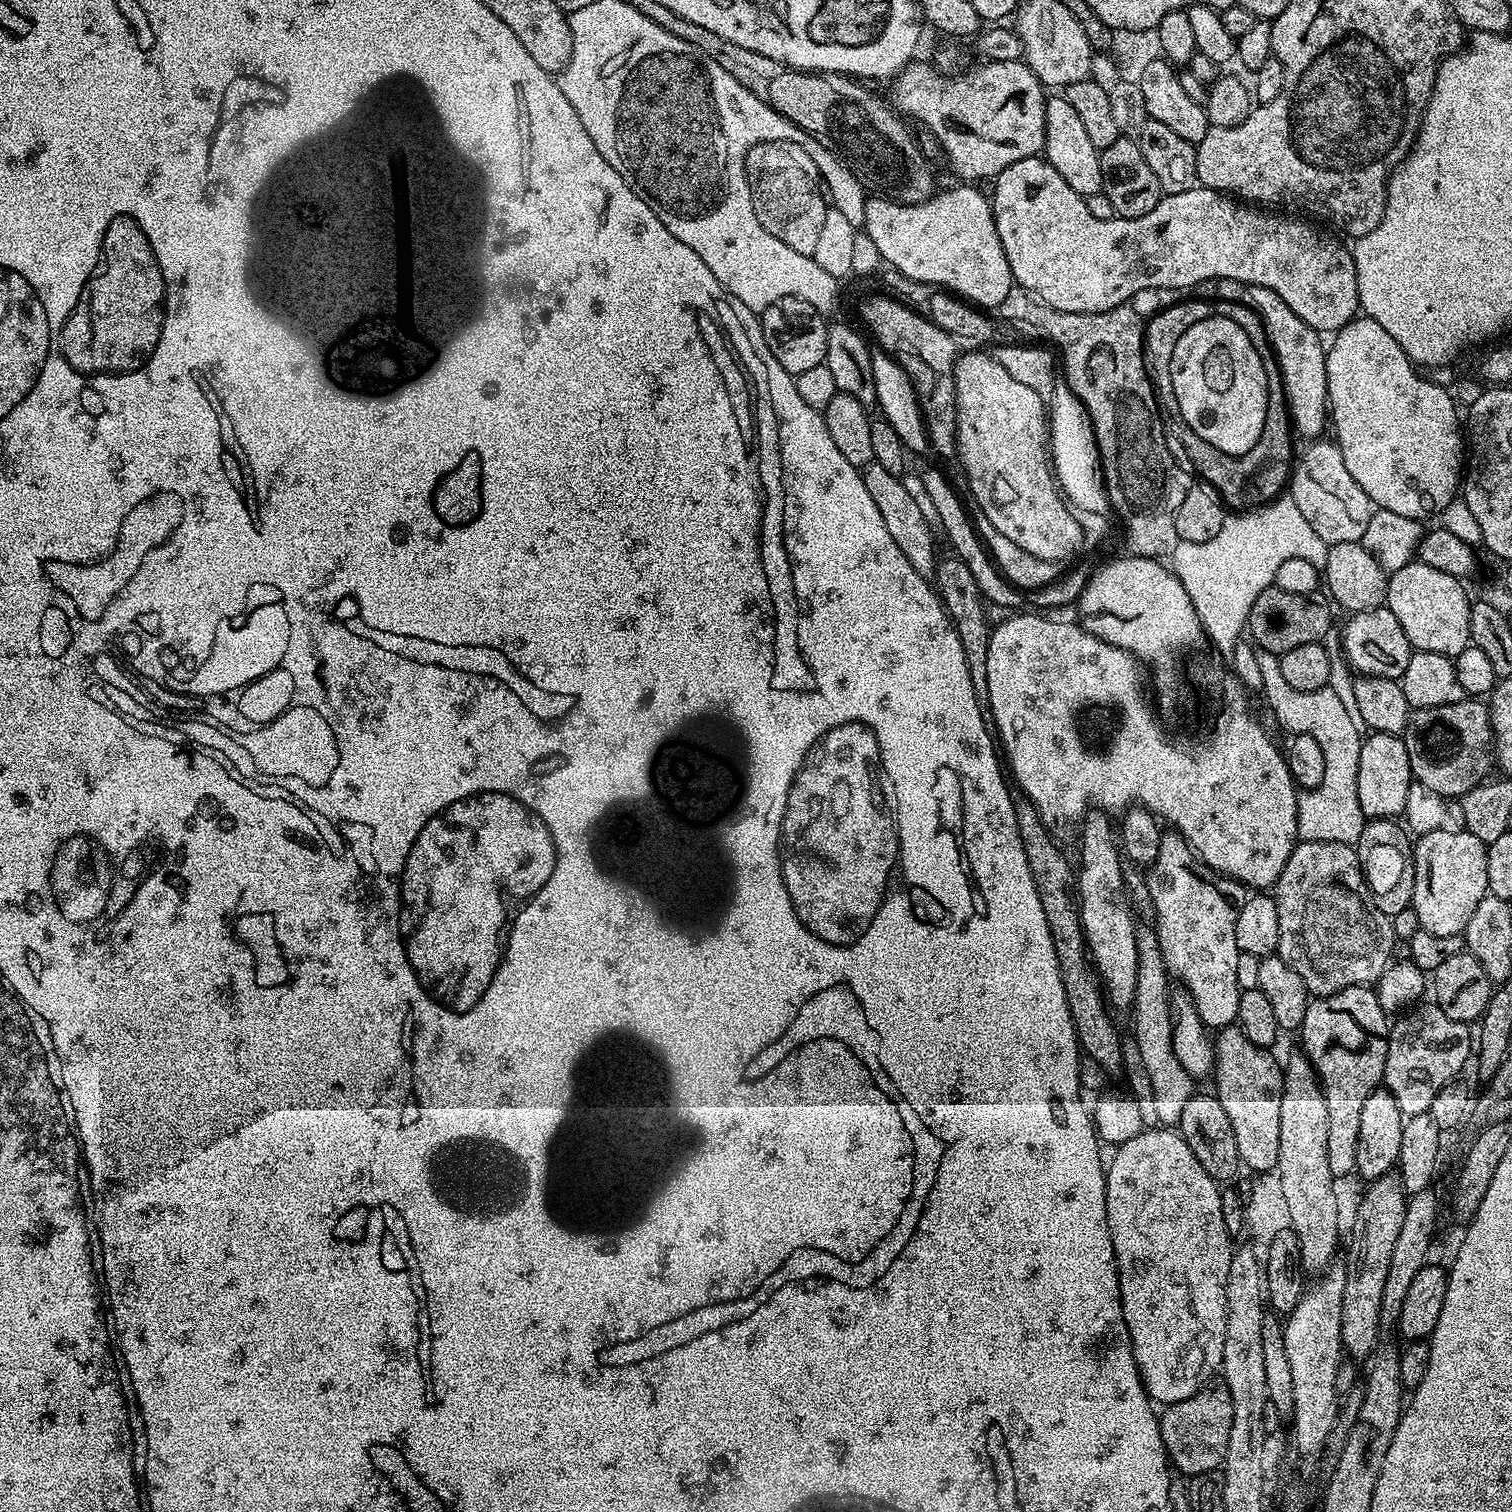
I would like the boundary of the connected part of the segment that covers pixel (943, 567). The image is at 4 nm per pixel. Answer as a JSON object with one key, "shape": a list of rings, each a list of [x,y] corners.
{"shape":[[[955,556],[944,557],[937,563],[934,586],[948,612],[949,619],[959,634],[959,641],[962,642],[963,653],[966,655],[967,670],[970,671],[970,682],[974,689],[974,700],[978,705],[982,724],[991,733],[996,731],[994,712],[990,708],[989,686],[986,677],[986,661],[989,654],[989,638],[991,636],[990,626],[986,624],[984,614],[984,599],[980,587],[974,582],[974,576],[970,568]]]}

